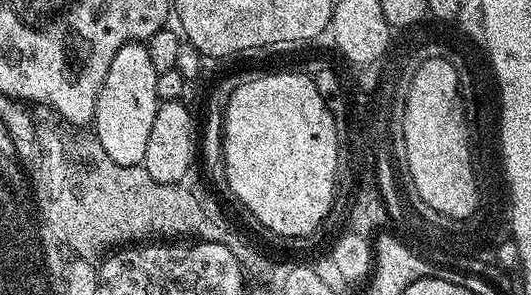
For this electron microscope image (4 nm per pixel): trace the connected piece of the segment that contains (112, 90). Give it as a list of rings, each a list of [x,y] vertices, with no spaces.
[[[130,43],[115,51],[115,59],[111,59],[111,67],[107,67],[107,75],[97,93],[95,115],[91,122],[95,136],[99,143],[103,143],[103,151],[107,151],[115,163],[142,164],[159,104],[158,76],[144,44]]]

